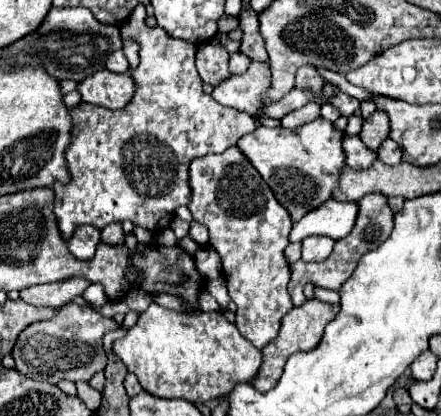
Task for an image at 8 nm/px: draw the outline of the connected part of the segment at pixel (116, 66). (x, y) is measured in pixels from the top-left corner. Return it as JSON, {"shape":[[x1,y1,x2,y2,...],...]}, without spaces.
{"shape":[[116,50,114,54,110,54,110,58,106,60,106,68,110,72,126,72,130,66,128,66,128,60,124,56,122,50]]}

